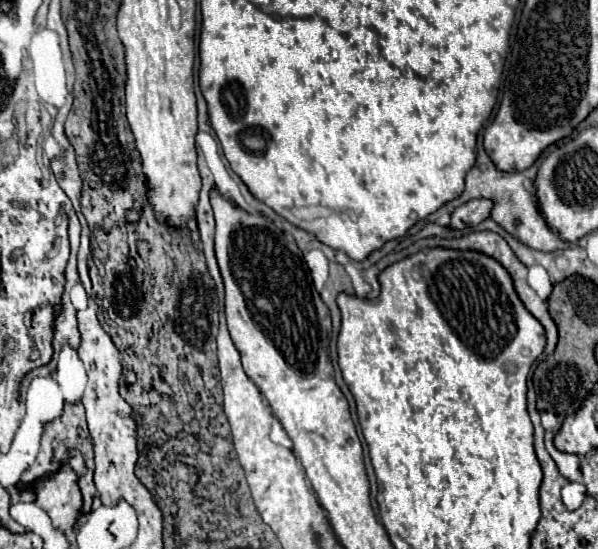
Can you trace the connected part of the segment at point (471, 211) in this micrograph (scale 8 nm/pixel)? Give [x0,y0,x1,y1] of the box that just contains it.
[449,200,491,230]

